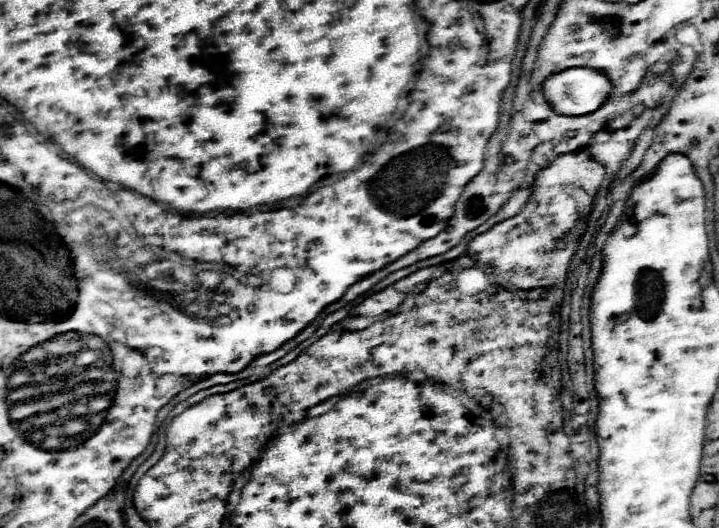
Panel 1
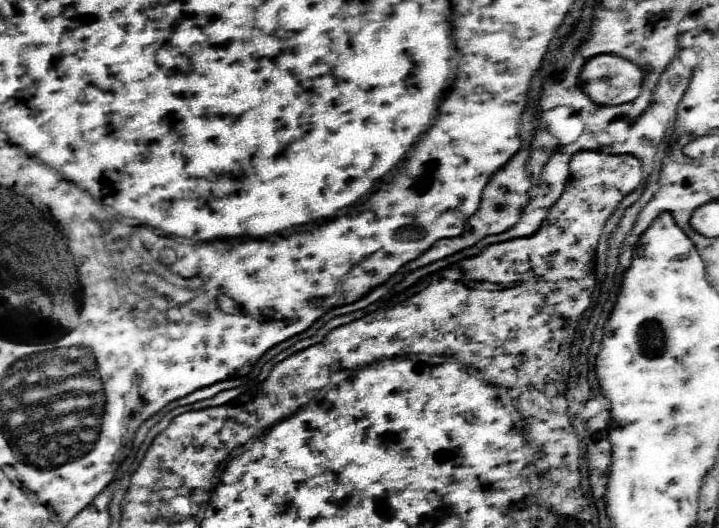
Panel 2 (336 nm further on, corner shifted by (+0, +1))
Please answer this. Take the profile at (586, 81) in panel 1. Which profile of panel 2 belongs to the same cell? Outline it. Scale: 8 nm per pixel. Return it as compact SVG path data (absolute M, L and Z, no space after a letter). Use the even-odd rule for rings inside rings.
M600 54L582 66L578 84L582 92L598 106L624 104L640 94L642 70L626 58Z

